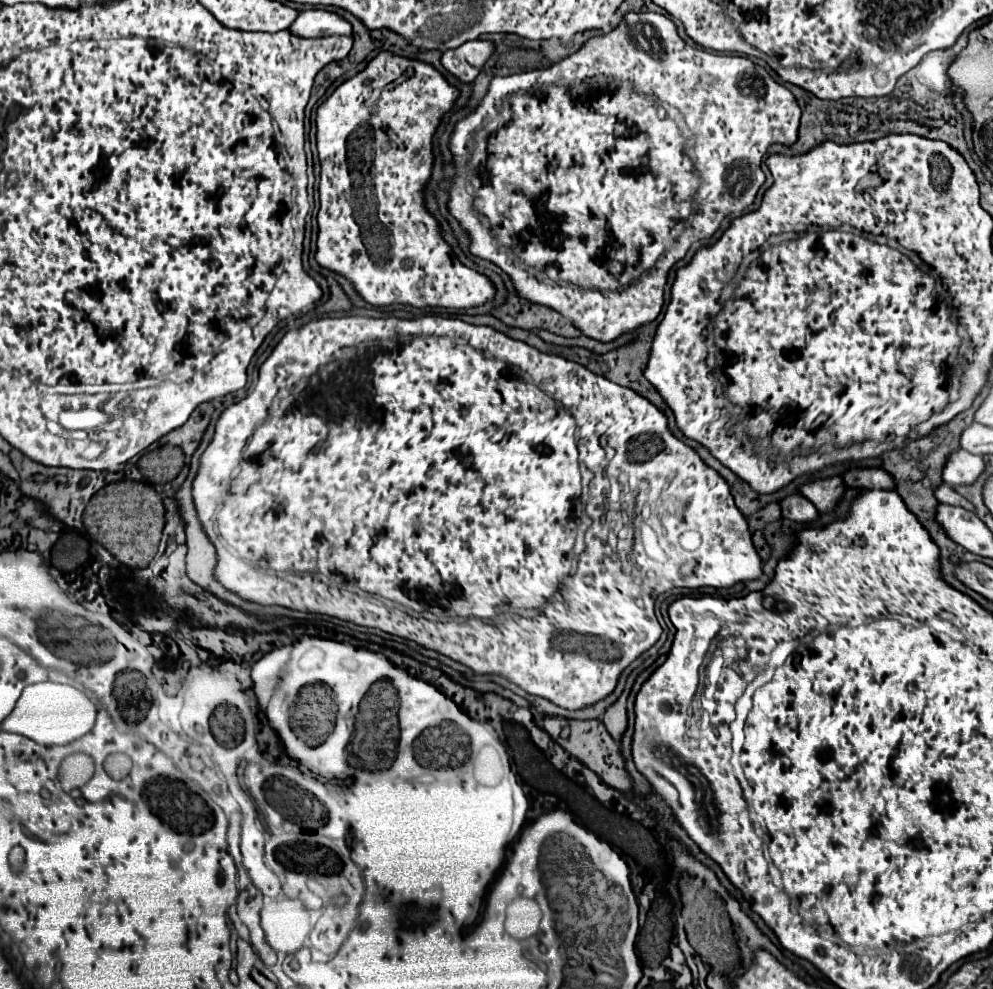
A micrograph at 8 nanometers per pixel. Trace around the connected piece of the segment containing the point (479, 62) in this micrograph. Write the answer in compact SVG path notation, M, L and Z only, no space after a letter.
M470 40L454 50L442 52L442 66L460 82L470 84L478 72L482 70L484 62L490 58L494 52L494 44L484 42L484 40Z

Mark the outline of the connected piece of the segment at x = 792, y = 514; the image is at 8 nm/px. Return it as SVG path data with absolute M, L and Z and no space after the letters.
M800 494L782 498L780 508L782 508L782 516L794 522L812 522L818 518L818 510L814 508L814 504Z

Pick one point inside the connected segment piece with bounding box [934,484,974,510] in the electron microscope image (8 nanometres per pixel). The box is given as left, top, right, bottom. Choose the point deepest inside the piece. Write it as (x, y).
(943, 493)

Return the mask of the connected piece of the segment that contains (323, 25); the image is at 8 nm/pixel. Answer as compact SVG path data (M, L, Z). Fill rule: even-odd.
M320 8L302 10L296 22L288 26L288 30L290 34L302 36L302 38L322 38L322 36L332 36L332 34L352 36L352 26L344 18L340 18L334 12L320 10Z

